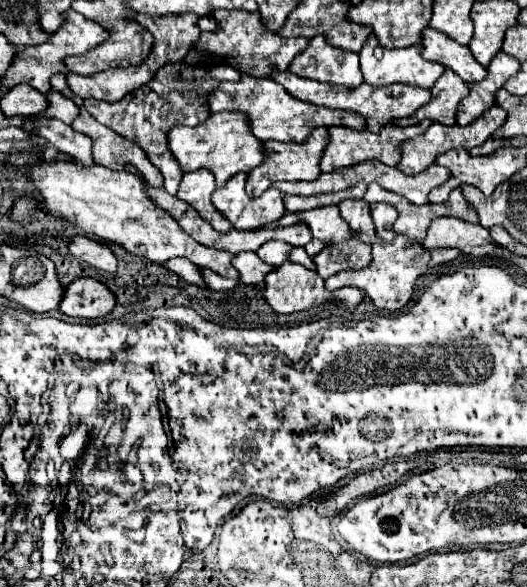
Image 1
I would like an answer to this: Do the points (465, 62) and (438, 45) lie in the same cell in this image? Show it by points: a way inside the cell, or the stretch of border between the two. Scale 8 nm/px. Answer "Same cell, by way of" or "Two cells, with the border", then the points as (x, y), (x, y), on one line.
Same cell, by way of (453, 50)

